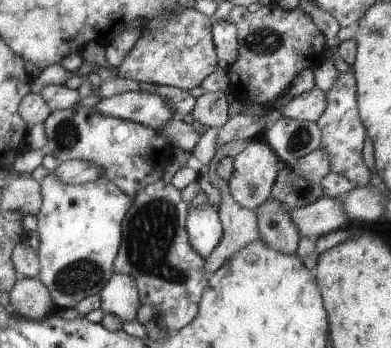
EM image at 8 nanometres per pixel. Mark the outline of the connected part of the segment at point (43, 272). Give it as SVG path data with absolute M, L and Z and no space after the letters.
M56 173L48 174L41 184L43 203L37 214L39 236L38 256L40 272L38 278L50 291L58 310L75 308L87 296L99 294L113 275L114 259L122 242L122 221L133 198L106 177L80 184L63 183Z

